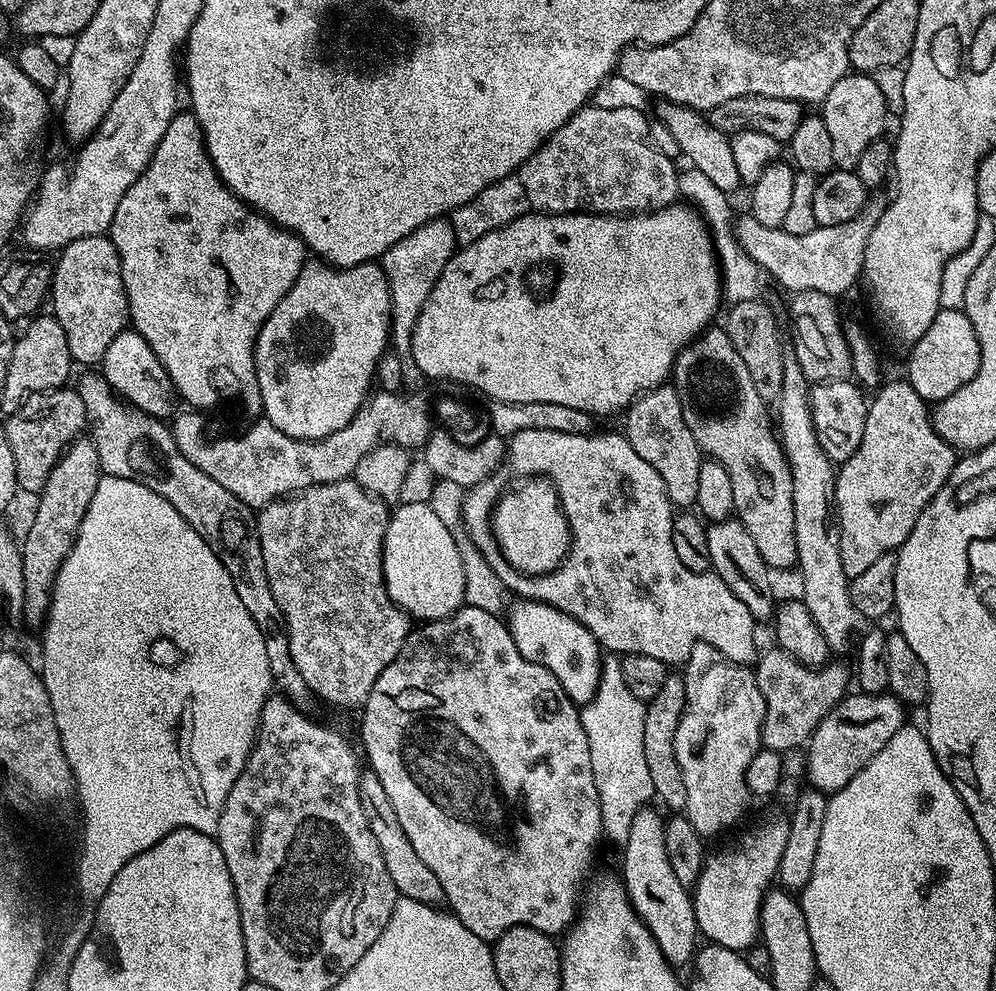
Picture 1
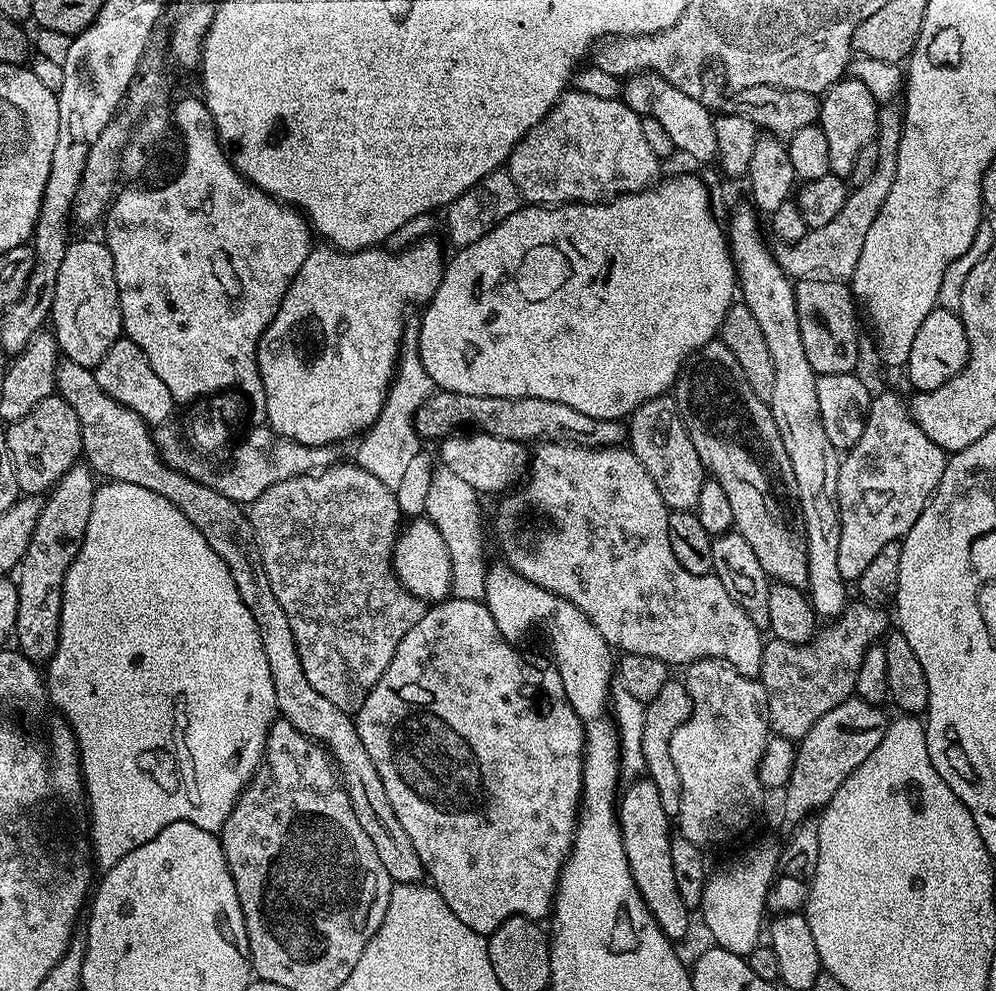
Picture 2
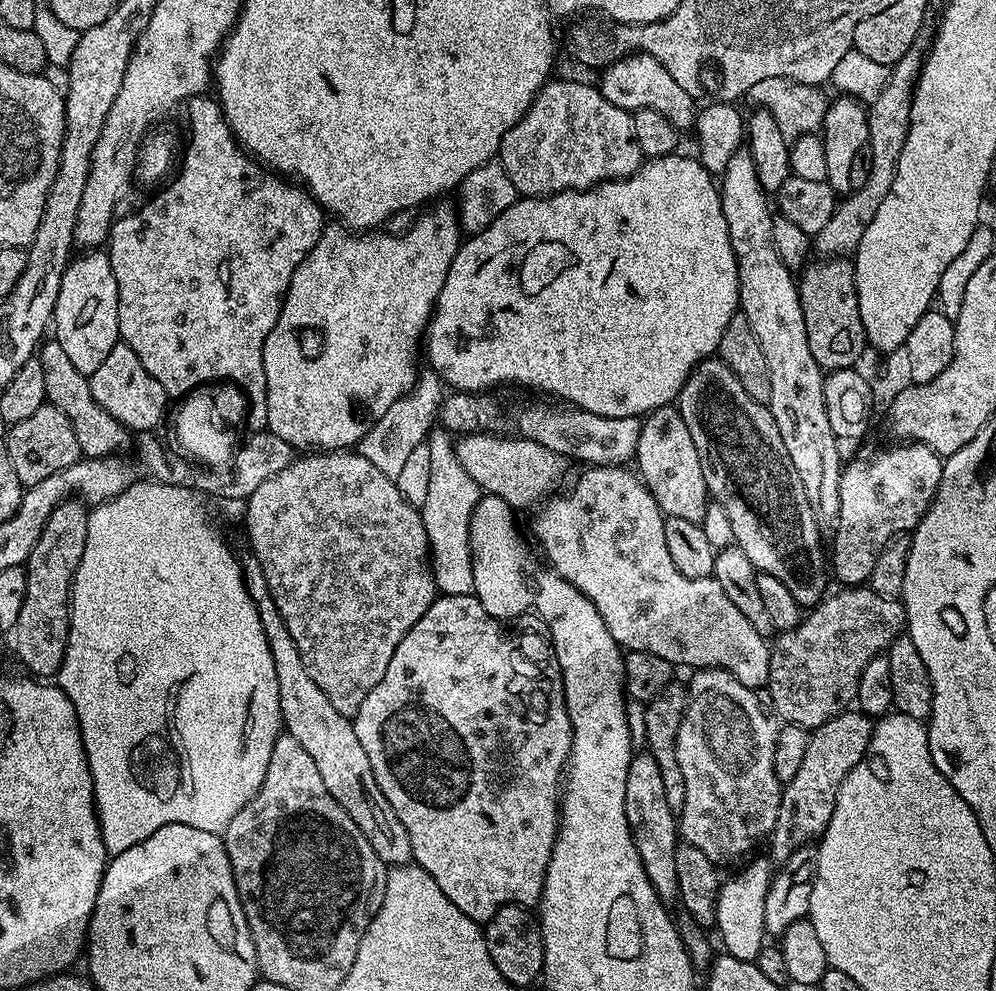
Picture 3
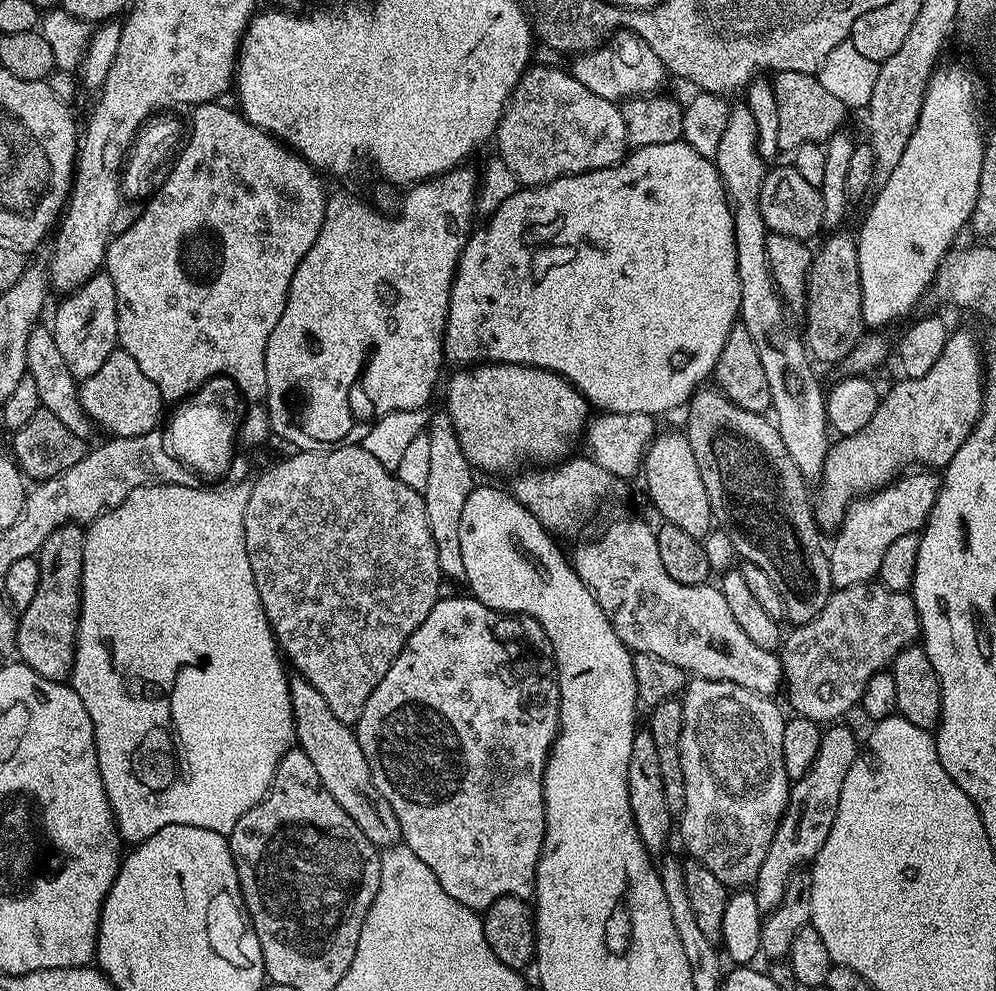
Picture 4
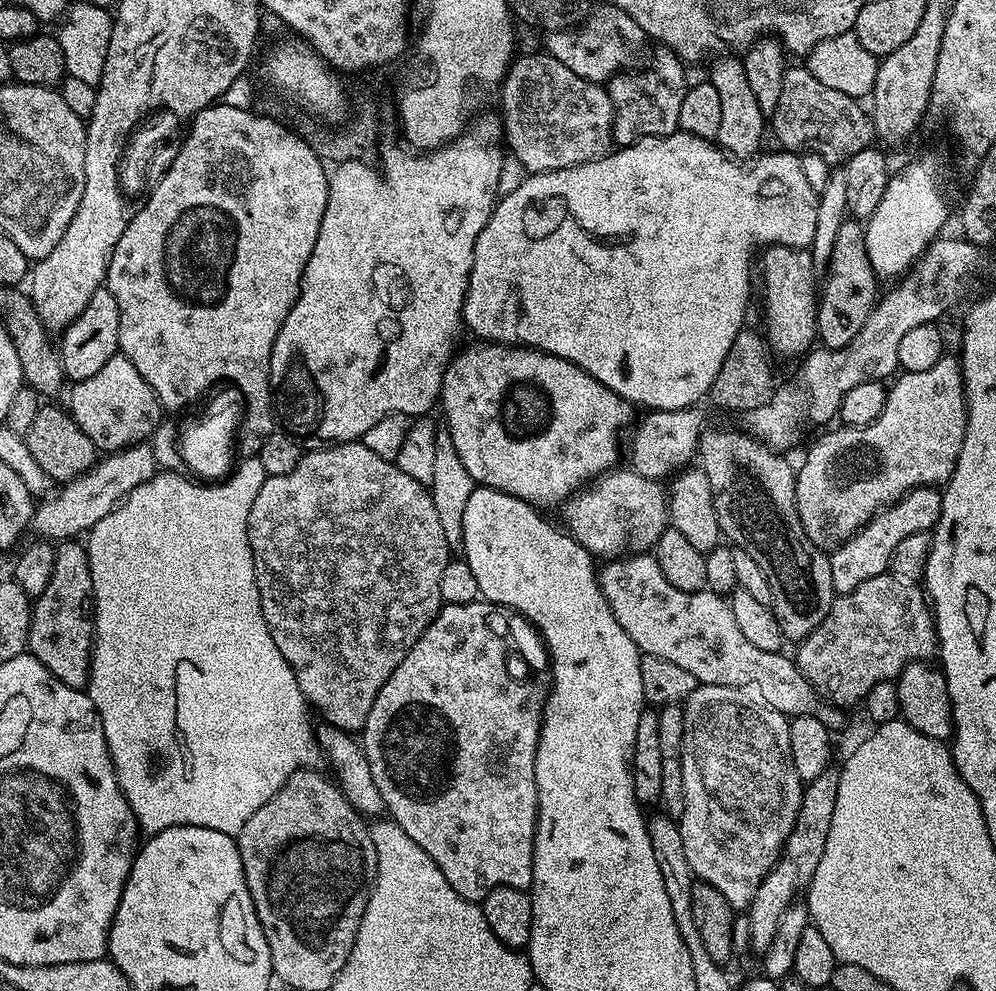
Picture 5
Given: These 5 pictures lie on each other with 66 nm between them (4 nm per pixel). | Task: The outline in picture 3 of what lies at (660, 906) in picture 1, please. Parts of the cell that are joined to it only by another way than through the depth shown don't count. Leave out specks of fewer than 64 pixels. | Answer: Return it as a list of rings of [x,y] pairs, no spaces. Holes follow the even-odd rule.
[[[647,750],[635,753],[626,770],[626,822],[638,850],[638,858],[646,870],[660,899],[665,902],[675,901],[678,890],[678,874],[674,870],[674,854],[678,843],[678,816],[666,802],[666,789],[662,787],[662,773],[658,764]]]

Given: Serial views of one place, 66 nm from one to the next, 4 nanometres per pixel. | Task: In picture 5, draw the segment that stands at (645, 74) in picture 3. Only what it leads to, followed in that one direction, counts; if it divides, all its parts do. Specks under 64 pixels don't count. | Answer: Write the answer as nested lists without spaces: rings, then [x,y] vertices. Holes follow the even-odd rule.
[[[609,6],[594,12],[587,17],[588,24],[581,23],[579,26],[568,26],[563,30],[549,31],[546,51],[548,55],[558,58],[562,66],[574,70],[578,78],[604,84],[621,70],[632,70],[639,65],[636,63],[644,56],[646,37],[642,26],[638,26],[638,22],[634,22],[634,18],[630,18],[630,14],[626,14],[620,8]]]

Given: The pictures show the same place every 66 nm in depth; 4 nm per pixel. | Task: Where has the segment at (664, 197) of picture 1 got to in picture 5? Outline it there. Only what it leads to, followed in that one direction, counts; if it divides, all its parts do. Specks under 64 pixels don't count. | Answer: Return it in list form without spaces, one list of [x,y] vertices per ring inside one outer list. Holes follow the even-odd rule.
[[[547,51],[532,52],[529,56],[517,55],[508,66],[500,90],[500,100],[504,103],[504,144],[507,151],[522,162],[528,174],[568,168],[571,164],[597,160],[613,151],[613,111],[607,87],[590,82],[586,78],[578,78],[574,70],[562,66],[562,62],[548,55]]]

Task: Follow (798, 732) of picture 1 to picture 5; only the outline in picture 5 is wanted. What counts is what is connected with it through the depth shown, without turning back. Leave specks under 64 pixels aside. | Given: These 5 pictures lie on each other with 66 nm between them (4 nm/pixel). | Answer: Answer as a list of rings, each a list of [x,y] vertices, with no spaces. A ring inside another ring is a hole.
[[[883,572],[882,574],[878,574],[878,578],[870,578],[868,581],[862,582],[862,586],[858,586],[858,590],[839,593],[839,595],[833,599],[832,605],[830,606],[830,614],[826,614],[826,618],[807,638],[799,641],[797,648],[800,648],[797,652],[794,652],[794,659],[797,666],[800,667],[802,674],[812,683],[823,699],[836,706],[845,706],[844,704],[859,705],[861,701],[863,701],[864,696],[870,694],[870,690],[874,686],[878,686],[878,682],[886,682],[887,680],[895,681],[896,677],[899,676],[901,670],[907,666],[907,664],[928,662],[937,655],[938,641],[936,639],[936,622],[932,615],[930,601],[919,583],[911,580],[899,580],[896,576],[888,572]]]

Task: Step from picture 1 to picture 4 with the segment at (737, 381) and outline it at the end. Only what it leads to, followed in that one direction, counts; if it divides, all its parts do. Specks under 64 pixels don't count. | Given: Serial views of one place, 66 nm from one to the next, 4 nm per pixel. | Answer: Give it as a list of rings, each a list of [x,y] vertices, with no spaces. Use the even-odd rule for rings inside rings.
[[[708,387],[697,388],[686,405],[686,412],[689,412],[686,435],[694,450],[694,458],[698,458],[698,470],[706,486],[706,498],[710,498],[713,517],[719,523],[720,520],[724,523],[721,524],[723,531],[730,534],[737,553],[747,563],[761,568],[769,576],[770,582],[778,586],[778,594],[784,603],[784,616],[789,620],[789,625],[810,622],[822,614],[822,606],[826,606],[834,589],[826,544],[820,541],[822,532],[816,526],[810,496],[808,500],[809,485],[794,458],[790,458],[790,450],[786,450],[780,431],[767,415],[744,410],[719,387]]]

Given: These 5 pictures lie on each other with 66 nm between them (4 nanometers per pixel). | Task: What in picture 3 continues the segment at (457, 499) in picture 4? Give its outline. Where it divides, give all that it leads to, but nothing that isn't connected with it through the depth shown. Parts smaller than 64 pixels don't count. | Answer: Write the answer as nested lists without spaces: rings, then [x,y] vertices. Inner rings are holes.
[[[433,427],[426,441],[430,450],[430,482],[426,502],[420,508],[422,526],[430,549],[430,567],[437,589],[445,596],[470,596],[474,593],[474,566],[470,538],[470,518],[482,495],[478,482],[466,474],[458,460],[453,433]]]

